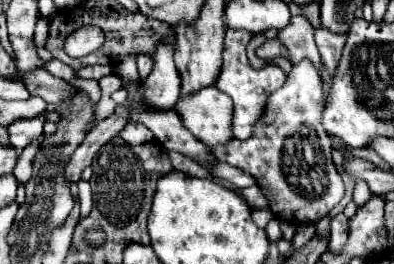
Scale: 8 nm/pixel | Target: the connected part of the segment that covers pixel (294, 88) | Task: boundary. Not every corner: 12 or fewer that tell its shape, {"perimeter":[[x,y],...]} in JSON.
{"perimeter":[[303,59],[251,139],[211,147],[271,213],[317,223],[345,193]]}

